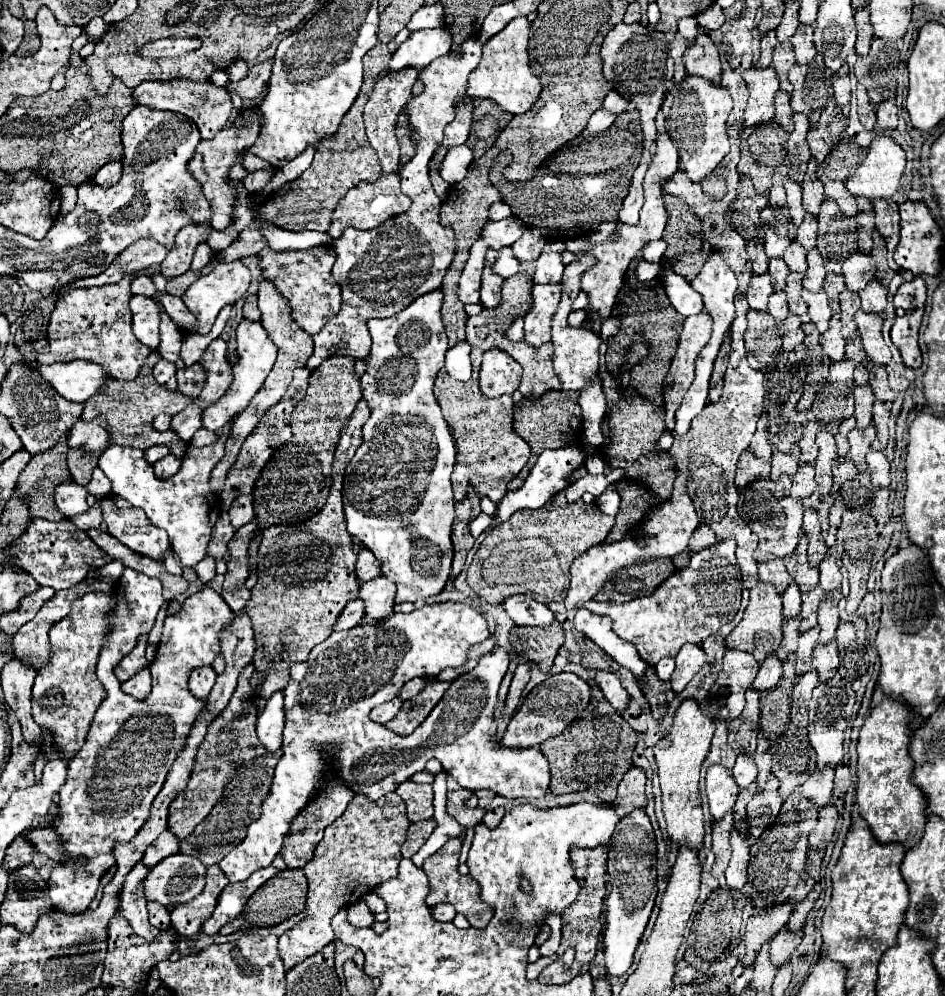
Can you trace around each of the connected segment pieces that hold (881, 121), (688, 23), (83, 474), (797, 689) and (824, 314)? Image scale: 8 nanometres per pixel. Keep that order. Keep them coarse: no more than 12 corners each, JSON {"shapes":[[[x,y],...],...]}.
{"shapes":[[[894,100],[876,108],[876,126],[890,130],[898,124]],[[682,18],[678,34],[688,44],[698,36],[696,18]],[[68,452],[68,468],[76,484],[86,484],[98,458]],[[812,668],[799,679],[794,696],[812,696],[819,685],[817,670]],[[802,292],[810,320],[818,332],[828,330],[828,296],[820,292]]]}

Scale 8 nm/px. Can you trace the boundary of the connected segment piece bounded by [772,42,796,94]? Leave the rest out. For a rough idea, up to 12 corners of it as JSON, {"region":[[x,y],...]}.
{"region":[[790,42],[774,48],[774,70],[780,90],[792,92],[788,70],[794,62]]}

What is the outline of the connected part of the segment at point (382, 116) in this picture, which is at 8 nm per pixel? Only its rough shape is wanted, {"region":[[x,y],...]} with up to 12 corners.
{"region":[[418,70],[376,82],[364,124],[382,174],[398,172],[396,120]]}

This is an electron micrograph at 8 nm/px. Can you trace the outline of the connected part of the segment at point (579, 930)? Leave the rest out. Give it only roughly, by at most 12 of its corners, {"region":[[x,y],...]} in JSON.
{"region":[[606,846],[570,852],[582,890],[562,914],[576,950],[568,980],[594,958],[606,900]]}

